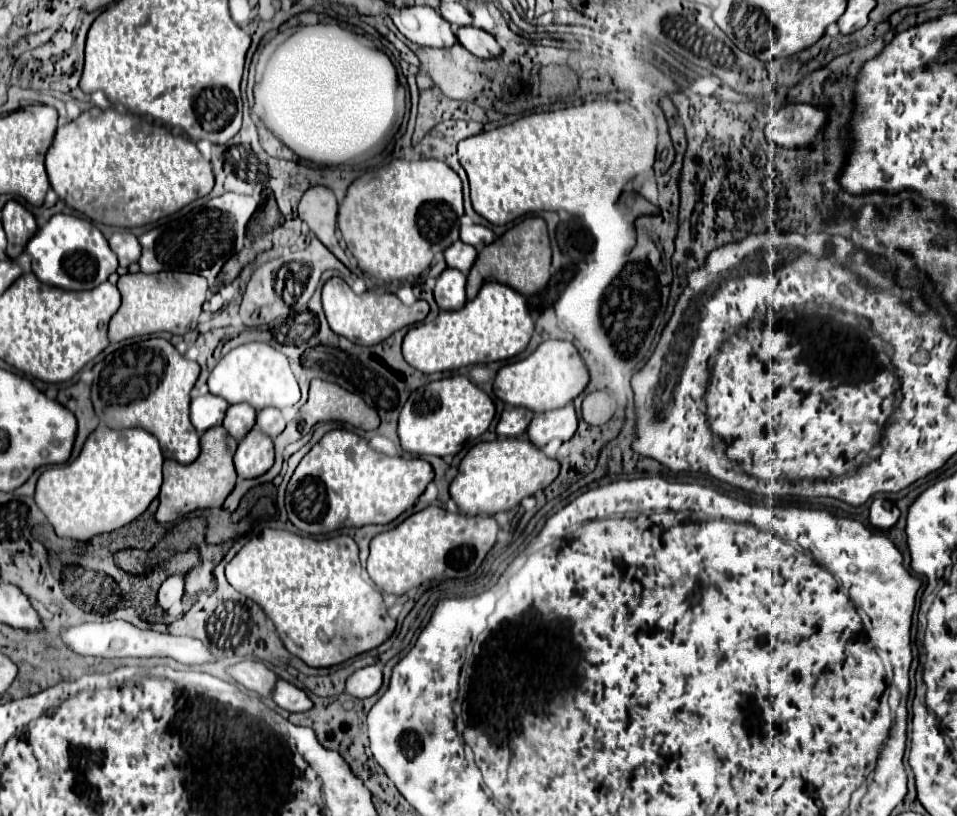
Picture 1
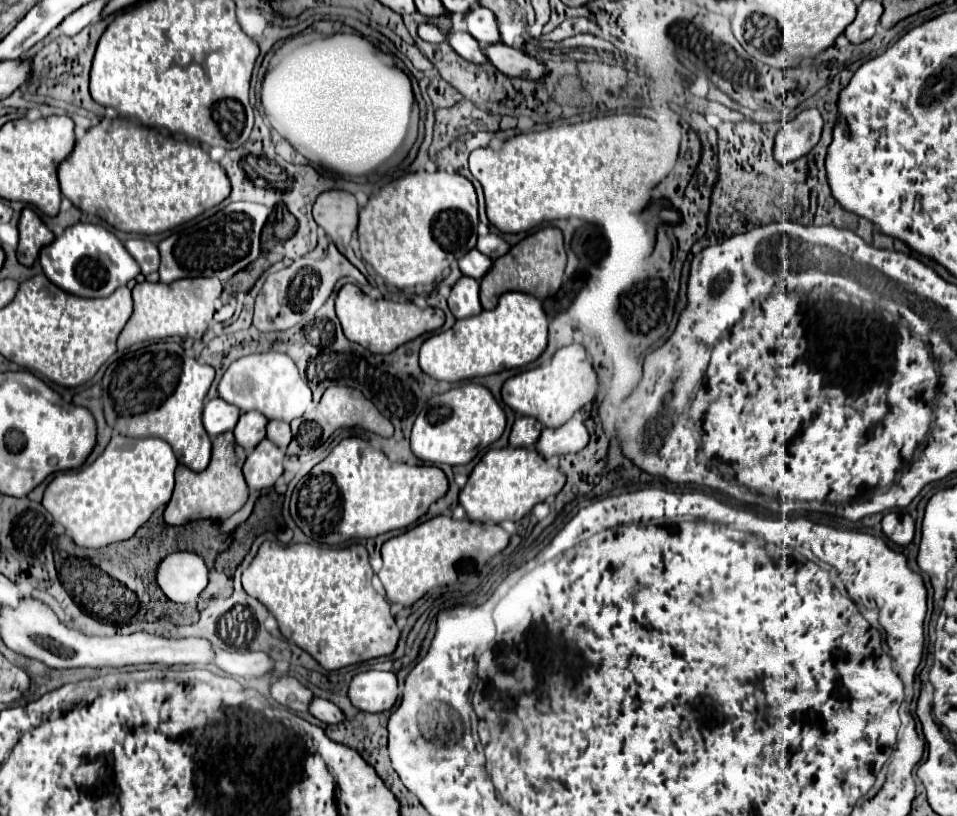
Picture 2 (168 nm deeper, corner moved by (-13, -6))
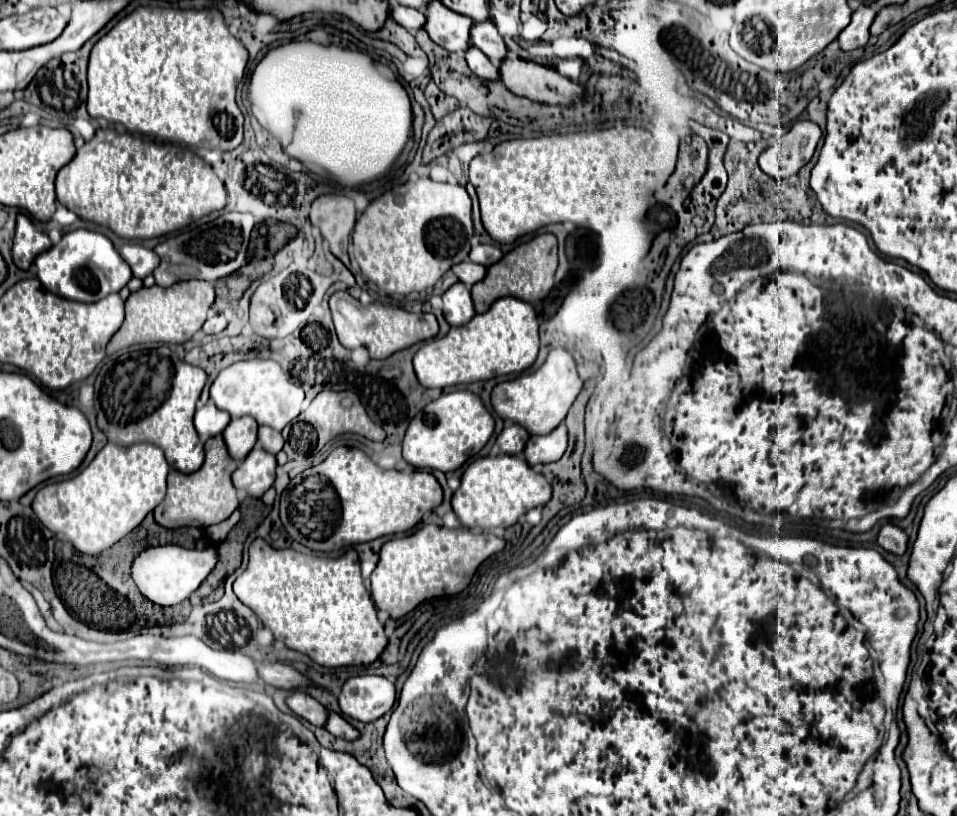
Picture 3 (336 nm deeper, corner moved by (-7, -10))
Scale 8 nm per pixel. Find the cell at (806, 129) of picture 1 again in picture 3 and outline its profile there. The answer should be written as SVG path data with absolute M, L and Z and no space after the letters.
M796 121L782 137L772 137L768 149L760 155L760 169L782 181L796 175L814 155L822 131L812 121Z

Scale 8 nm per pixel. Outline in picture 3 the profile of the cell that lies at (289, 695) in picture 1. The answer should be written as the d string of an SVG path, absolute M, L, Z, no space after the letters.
M330 713L328 715L328 723L326 723L326 729L334 735L334 737L340 737L340 739L346 739L346 741L356 741L360 737L360 731L356 727L352 727L342 715L338 713Z

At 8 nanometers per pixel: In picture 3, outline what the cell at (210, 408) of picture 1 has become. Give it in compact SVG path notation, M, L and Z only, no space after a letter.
M206 403L204 407L196 409L194 427L198 431L200 441L206 441L206 439L222 433L228 423L230 423L230 415L222 409L218 409L214 403Z

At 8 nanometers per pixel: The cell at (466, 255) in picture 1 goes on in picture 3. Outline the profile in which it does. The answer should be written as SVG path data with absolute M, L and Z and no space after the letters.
M464 261L464 263L454 265L452 271L456 273L456 277L458 277L466 287L472 287L474 283L482 281L484 275L486 275L486 267L474 265L474 263L470 263L470 261Z

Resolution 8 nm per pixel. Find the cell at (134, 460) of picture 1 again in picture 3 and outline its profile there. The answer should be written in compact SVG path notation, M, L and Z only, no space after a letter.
M106 443L82 473L42 487L32 501L32 509L52 533L66 535L76 551L98 555L138 527L164 499L168 471L164 453L156 445L138 443L122 447Z

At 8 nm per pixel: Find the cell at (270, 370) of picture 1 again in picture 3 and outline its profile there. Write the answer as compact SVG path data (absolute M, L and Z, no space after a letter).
M252 359L252 361L238 361L214 379L210 387L210 399L216 403L218 409L228 411L230 417L244 417L250 415L258 421L258 425L268 425L276 431L282 431L292 419L296 419L302 411L304 391L298 381L292 379L288 371L284 371L272 359Z

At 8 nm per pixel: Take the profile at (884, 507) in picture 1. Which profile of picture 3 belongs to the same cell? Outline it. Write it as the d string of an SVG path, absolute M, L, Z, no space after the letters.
M886 523L878 533L878 545L882 549L886 549L888 553L904 555L906 545L908 545L908 535L900 527L896 527L892 523Z

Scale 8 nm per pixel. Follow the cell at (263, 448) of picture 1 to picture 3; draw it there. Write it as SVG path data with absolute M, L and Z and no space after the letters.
M256 445L232 473L232 483L238 491L246 491L250 497L258 499L272 487L274 471L276 457Z

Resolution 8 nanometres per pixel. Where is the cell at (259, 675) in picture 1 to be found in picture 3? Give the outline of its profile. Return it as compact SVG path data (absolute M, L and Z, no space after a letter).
M292 693L288 697L288 707L302 719L310 721L316 727L324 727L326 719L328 719L328 709L324 705L320 705L316 699L312 699L306 693Z

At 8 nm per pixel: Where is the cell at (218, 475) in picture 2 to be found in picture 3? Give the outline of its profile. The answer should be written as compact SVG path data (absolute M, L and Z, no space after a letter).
M222 435L208 439L204 443L204 451L206 451L206 461L198 471L194 471L190 475L182 475L180 471L170 471L168 493L166 493L164 501L154 509L154 519L158 525L162 525L166 529L176 529L176 527L184 527L184 525L210 527L210 525L226 521L238 507L236 489L230 481L230 475L234 473L238 463L228 455Z

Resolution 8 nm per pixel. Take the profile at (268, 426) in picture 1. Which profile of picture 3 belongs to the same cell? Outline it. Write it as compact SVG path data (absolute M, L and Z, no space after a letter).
M260 427L260 429L258 429L258 443L260 443L266 451L270 451L272 455L276 455L276 453L282 449L284 439L282 439L282 435L280 435L278 431L274 431L274 429L270 429L270 427Z

